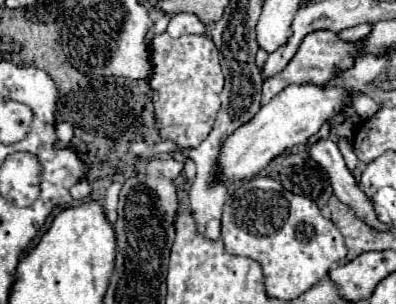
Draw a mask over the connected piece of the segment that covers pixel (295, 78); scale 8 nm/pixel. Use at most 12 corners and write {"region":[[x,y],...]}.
{"region":[[331,31],[309,33],[265,79],[261,103],[287,85],[325,83],[357,53]]}

